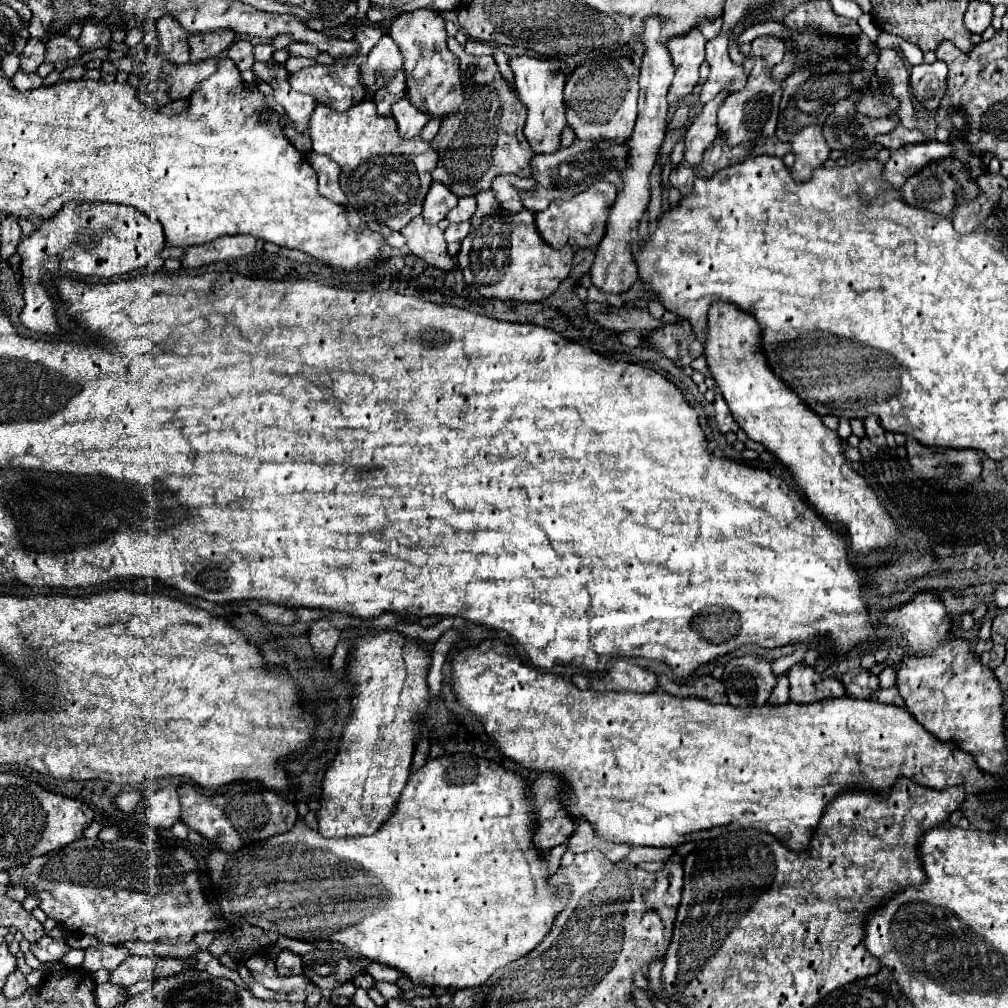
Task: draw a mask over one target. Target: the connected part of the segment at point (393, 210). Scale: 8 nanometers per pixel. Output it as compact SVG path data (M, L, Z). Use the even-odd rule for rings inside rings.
M363 99L343 113L317 105L309 121L309 137L315 153L331 157L341 167L341 189L365 221L377 221L401 231L405 223L421 215L423 199L433 183L431 171L437 165L437 151L419 135L403 139L395 119L377 115L371 99Z

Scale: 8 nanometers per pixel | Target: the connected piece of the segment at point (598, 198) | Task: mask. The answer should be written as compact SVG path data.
M595 183L589 191L575 195L569 201L553 201L545 211L537 213L537 229L547 243L563 247L565 243L577 247L593 247L603 239L609 209L617 197L617 187L613 183Z

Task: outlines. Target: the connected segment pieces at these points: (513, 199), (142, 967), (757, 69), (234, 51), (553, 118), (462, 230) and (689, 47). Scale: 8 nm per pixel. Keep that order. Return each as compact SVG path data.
M501 175L493 181L491 189L497 193L497 201L501 203L501 207L517 213L523 209L523 201L521 201L519 191L535 191L535 187L537 187L537 181L531 177Z
M131 955L109 977L109 981L119 987L131 987L143 979L157 979L157 961L153 957Z
M757 59L747 85L741 91L731 93L725 103L719 109L719 129L725 131L729 145L741 143L741 141L749 141L749 139L757 139L759 135L775 135L775 127L777 127L777 117L779 117L779 101L781 101L781 83L775 81L771 77L771 71L765 67L765 59Z
M237 41L237 43L233 43L227 49L227 57L235 61L235 65L241 71L241 77L247 83L255 81L255 75L253 75L253 63L255 63L255 59L253 59L253 45L249 41Z
M511 57L509 59L515 89L519 99L527 105L527 123L525 123L525 137L529 139L535 153L553 153L559 145L561 129L567 125L565 121L565 103L563 103L563 85L565 73L557 67L553 59L537 59L537 57Z
M463 222L462 224L450 224L444 232L447 243L462 240L468 235L471 228L470 222Z
M691 29L685 35L671 37L667 41L669 53L675 63L675 79L669 87L669 103L675 107L685 99L699 81L699 65L705 61L707 39L699 29Z

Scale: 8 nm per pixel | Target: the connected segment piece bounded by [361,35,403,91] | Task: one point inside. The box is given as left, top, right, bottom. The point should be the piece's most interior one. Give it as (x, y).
(384, 58)

